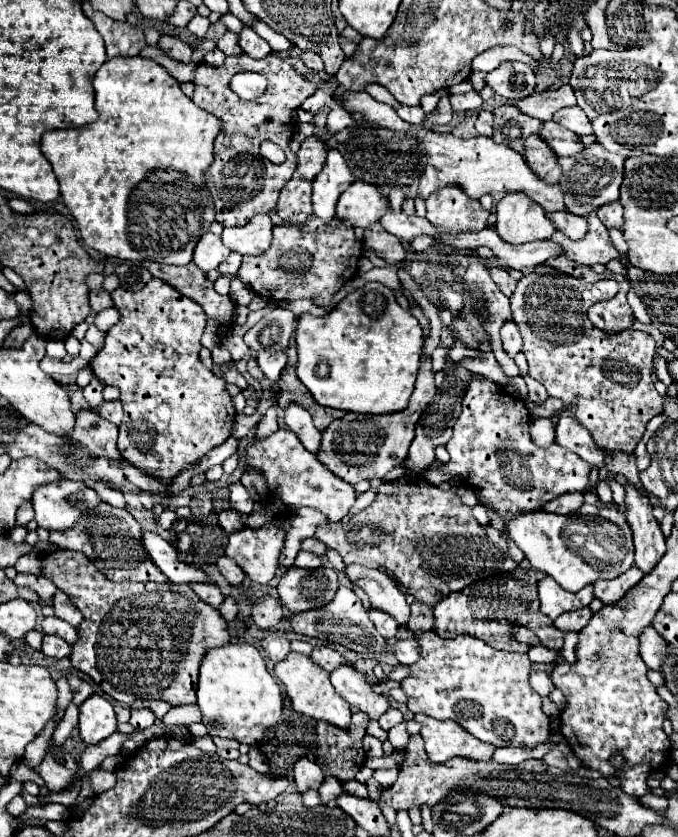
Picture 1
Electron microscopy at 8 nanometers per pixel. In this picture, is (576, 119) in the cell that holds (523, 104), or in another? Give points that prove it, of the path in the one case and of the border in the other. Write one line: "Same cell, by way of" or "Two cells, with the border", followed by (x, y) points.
Two cells, with the border (553, 120), (553, 116), (557, 113), (557, 110), (565, 109), (566, 107), (577, 106)

